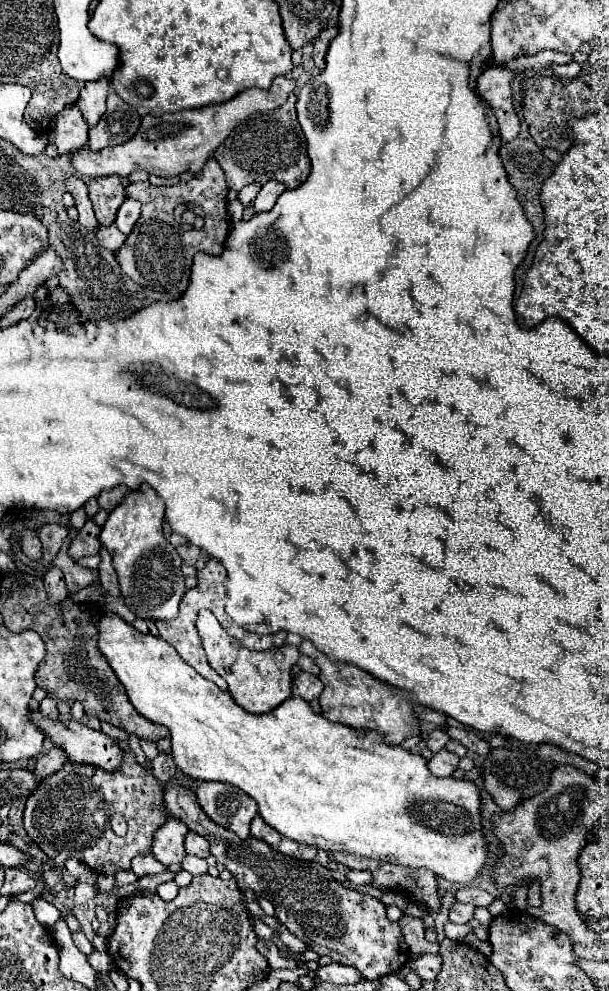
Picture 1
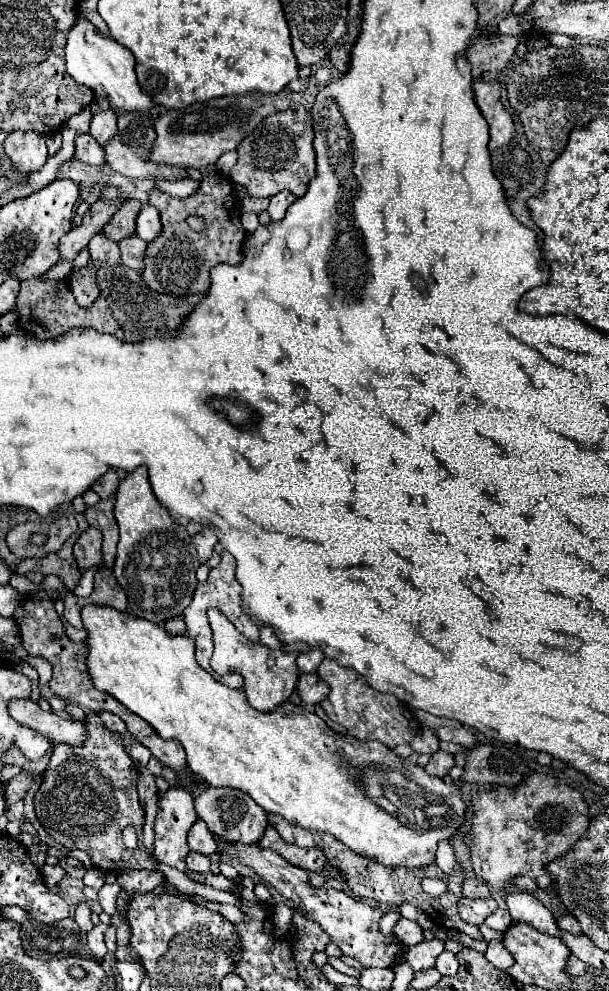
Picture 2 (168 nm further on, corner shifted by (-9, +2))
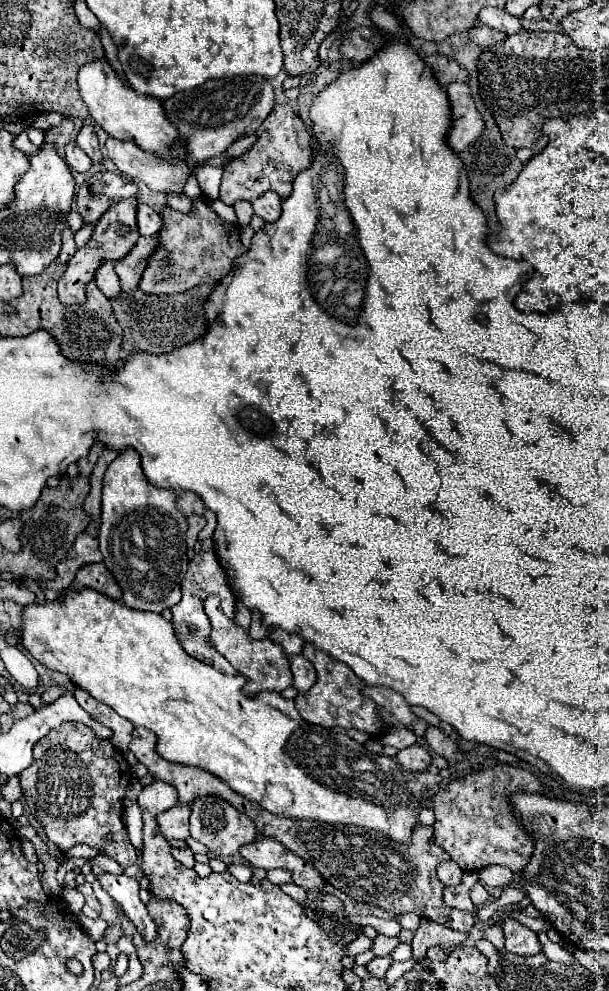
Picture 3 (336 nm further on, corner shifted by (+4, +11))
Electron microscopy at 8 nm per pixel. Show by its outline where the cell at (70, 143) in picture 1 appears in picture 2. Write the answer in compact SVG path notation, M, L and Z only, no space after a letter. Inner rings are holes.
M88 133L76 137L76 157L92 167L104 165L104 149Z

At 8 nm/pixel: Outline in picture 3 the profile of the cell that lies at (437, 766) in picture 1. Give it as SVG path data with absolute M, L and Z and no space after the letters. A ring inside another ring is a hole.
M413 744L397 754L397 762L403 764L411 772L423 772L431 766L431 754L429 754L427 746Z

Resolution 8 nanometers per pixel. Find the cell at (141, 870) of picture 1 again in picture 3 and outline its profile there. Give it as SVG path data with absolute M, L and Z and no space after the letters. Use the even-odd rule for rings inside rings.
M103 872L97 876L97 882L109 892L111 898L115 898L121 904L123 912L137 926L145 940L153 940L157 936L157 926L139 898L139 882L135 878L127 874Z

